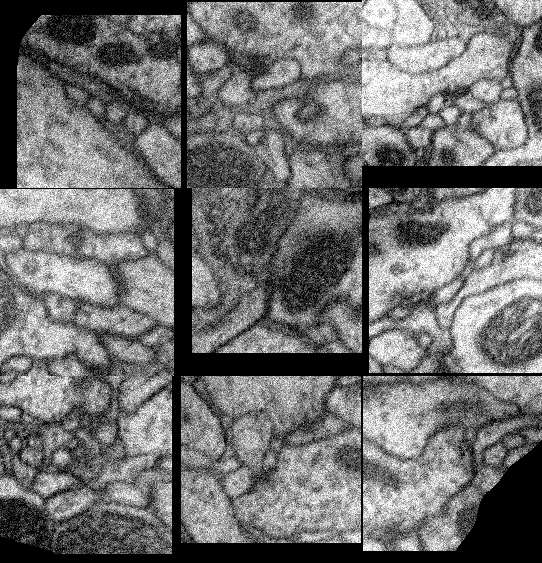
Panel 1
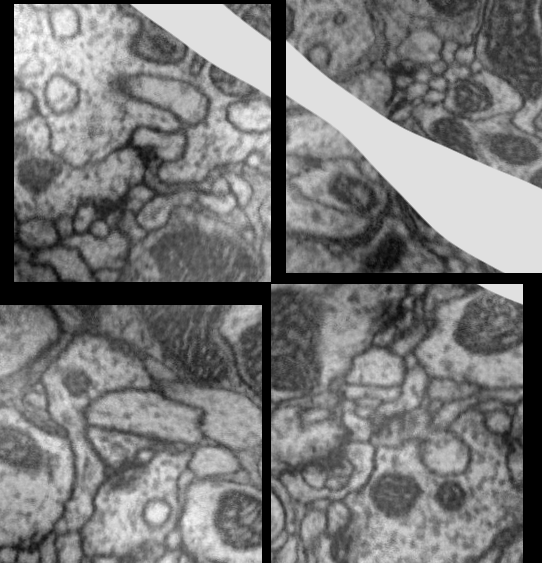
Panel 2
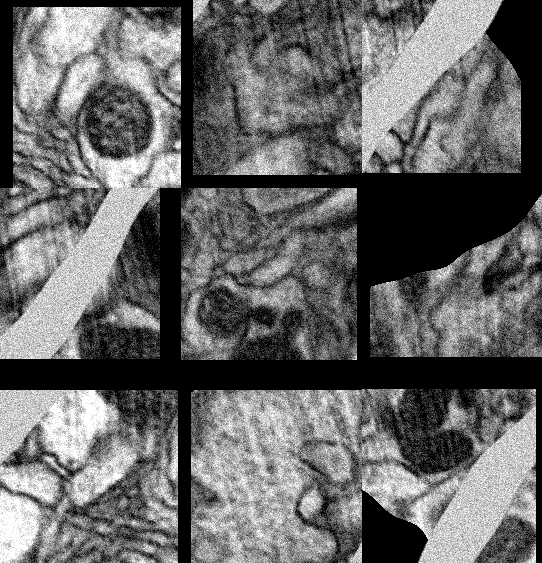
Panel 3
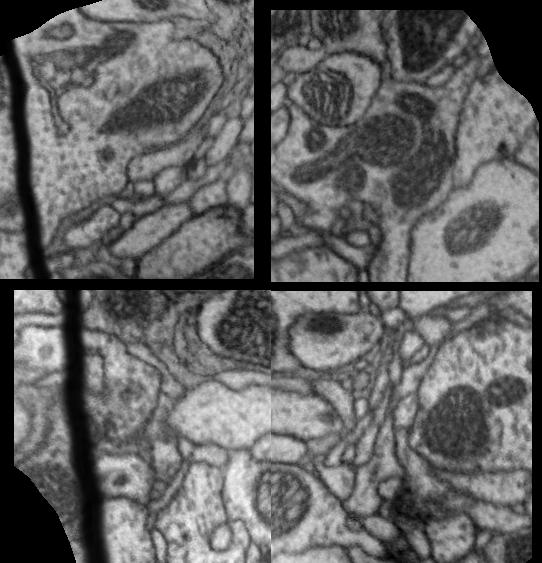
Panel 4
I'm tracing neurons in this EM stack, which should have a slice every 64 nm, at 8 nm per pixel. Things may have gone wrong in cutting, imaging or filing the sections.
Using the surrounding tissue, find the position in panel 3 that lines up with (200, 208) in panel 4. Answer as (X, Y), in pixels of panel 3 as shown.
(2, 242)

